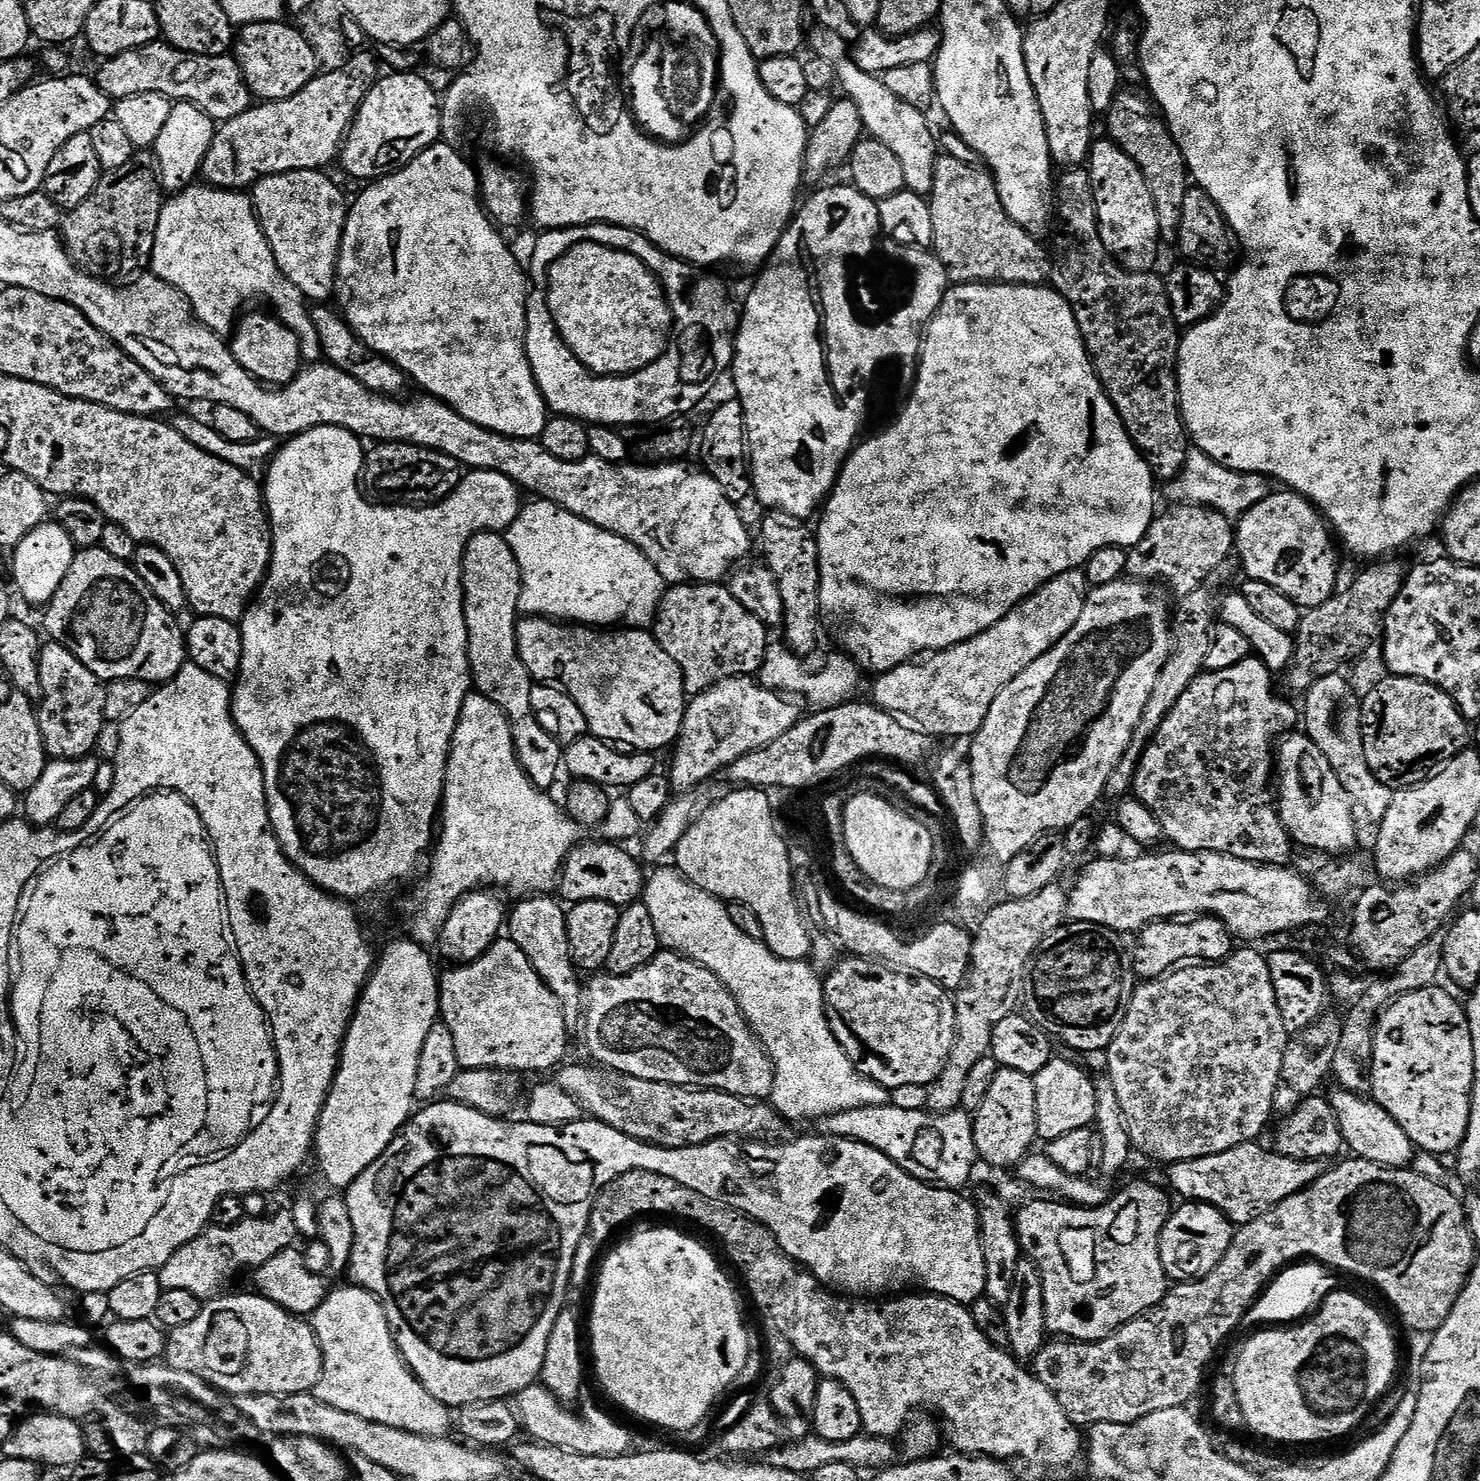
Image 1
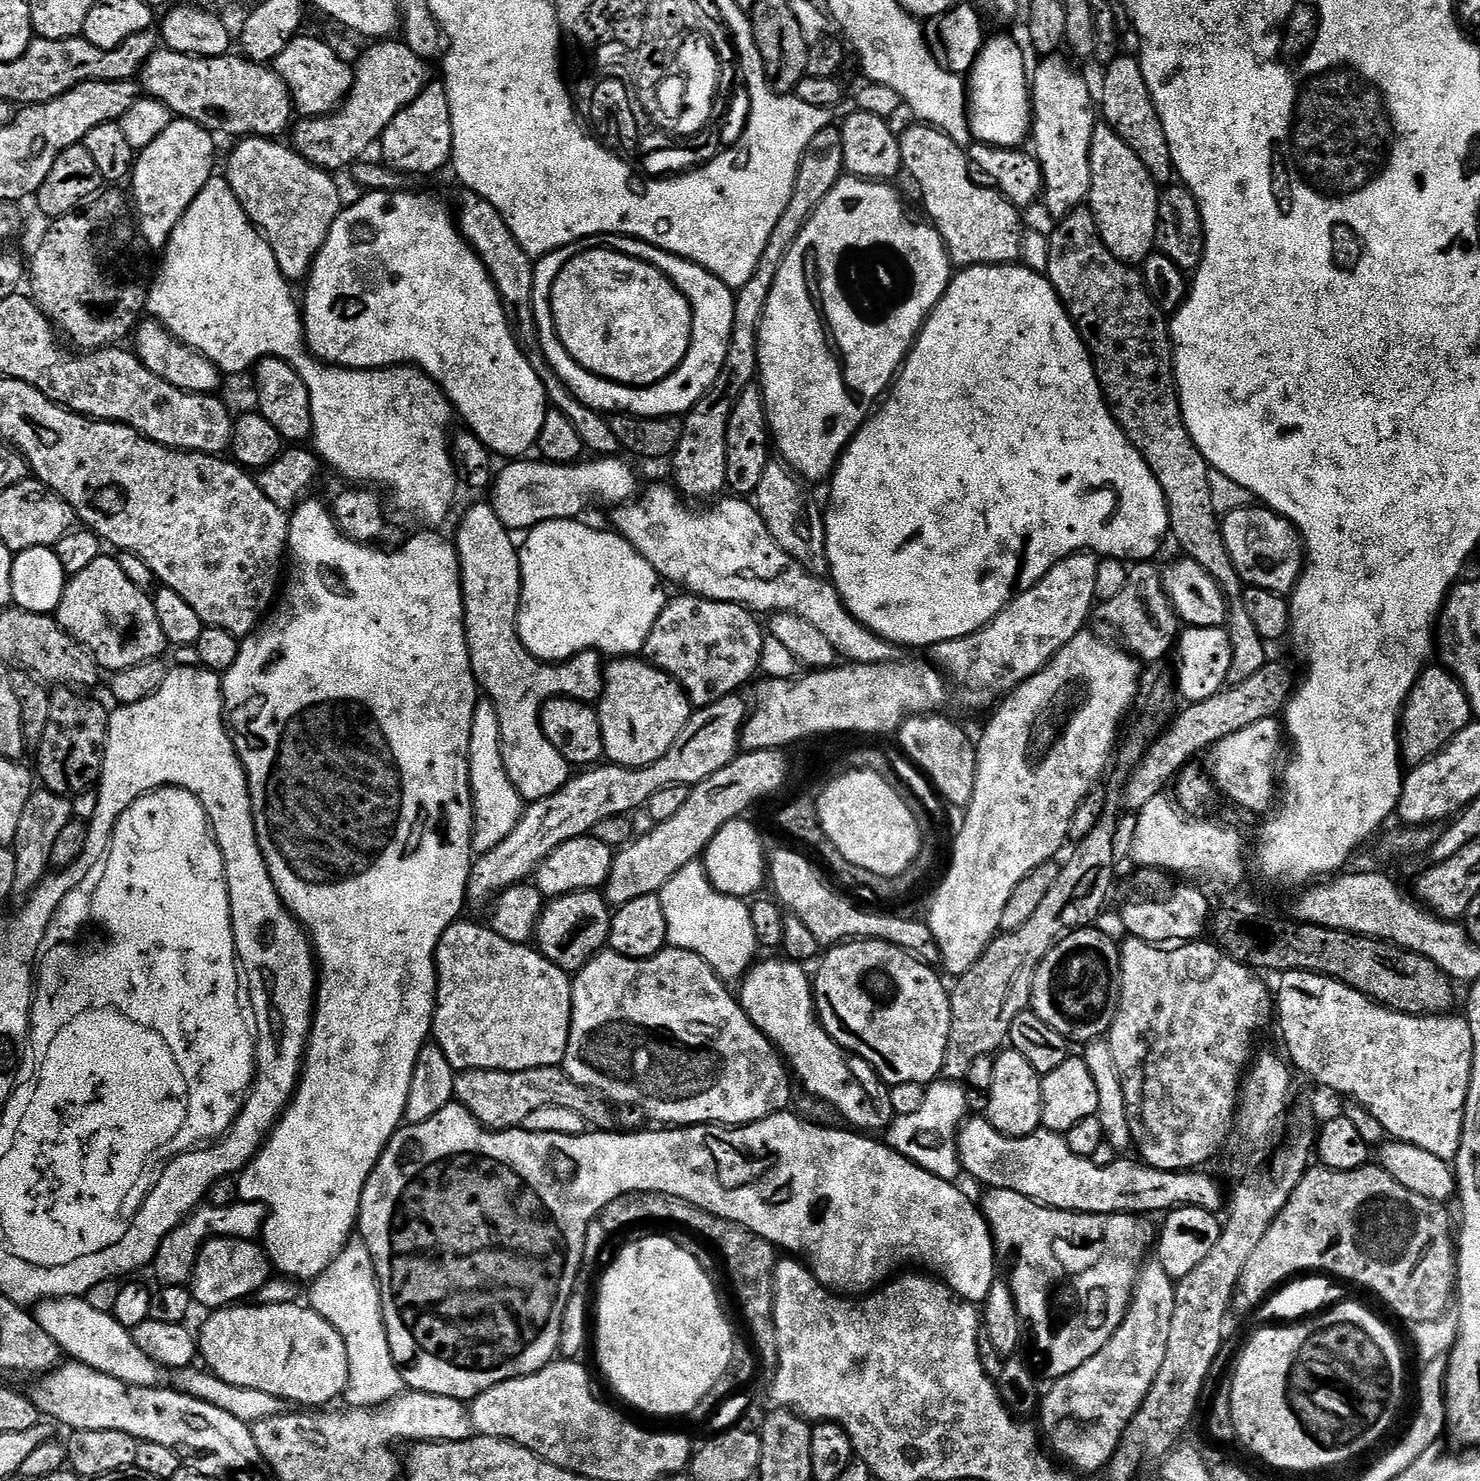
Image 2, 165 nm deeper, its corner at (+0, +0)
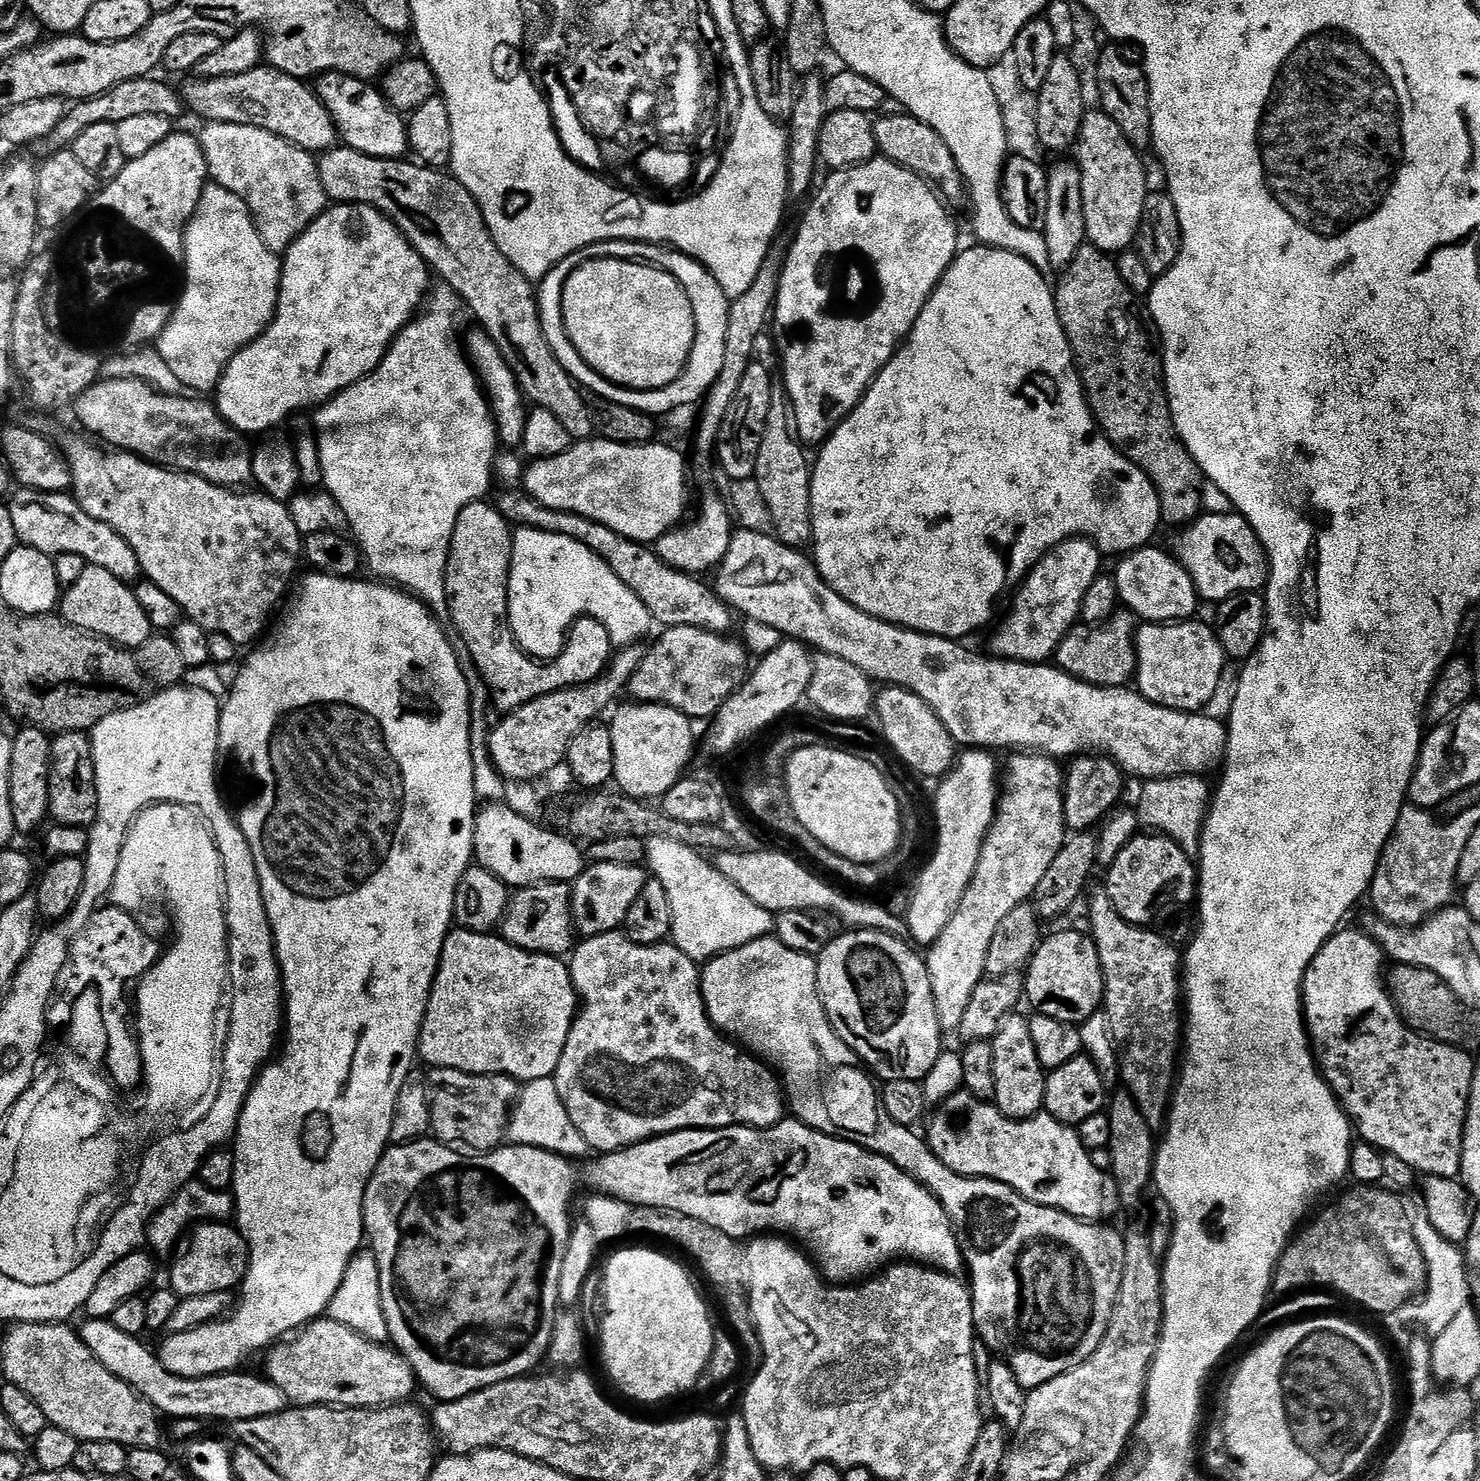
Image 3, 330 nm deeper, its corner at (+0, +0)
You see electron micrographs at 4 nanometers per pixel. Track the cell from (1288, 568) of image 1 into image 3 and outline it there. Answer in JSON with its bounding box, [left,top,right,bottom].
[1174,514,1268,602]

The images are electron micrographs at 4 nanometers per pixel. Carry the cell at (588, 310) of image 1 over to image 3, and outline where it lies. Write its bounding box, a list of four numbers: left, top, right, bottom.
[562,260,696,392]

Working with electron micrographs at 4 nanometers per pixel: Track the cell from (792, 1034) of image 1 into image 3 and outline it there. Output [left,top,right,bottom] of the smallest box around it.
[646,837,774,962]

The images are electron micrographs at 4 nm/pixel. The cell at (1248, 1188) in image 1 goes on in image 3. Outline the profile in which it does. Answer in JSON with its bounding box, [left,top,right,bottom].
[926,1091,1121,1222]

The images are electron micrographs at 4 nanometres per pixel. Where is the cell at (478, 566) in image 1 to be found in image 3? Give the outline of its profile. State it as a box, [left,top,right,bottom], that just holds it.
[446,500,614,714]

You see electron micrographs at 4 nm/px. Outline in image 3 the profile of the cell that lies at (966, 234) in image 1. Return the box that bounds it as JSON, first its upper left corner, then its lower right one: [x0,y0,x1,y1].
[872,114,966,201]

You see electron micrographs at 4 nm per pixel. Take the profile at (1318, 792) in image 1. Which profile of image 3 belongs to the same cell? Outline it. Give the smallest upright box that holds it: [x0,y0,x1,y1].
[714,531,1228,782]

